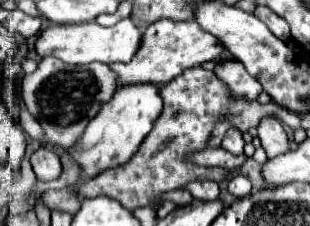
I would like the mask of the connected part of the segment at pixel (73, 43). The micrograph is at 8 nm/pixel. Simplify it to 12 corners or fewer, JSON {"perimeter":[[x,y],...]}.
{"perimeter":[[129,20],[49,24],[35,52],[67,64],[127,62],[141,30]]}

